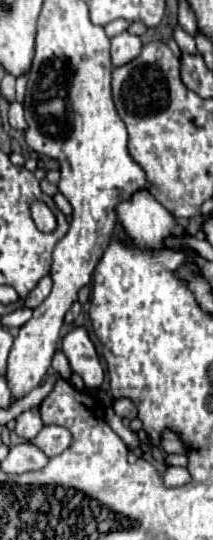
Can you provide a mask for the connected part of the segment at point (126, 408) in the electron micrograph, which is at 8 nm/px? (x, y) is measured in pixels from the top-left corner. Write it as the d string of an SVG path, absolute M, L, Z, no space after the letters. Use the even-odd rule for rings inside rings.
M120 398L120 400L114 400L114 412L120 416L120 418L136 418L136 406L126 400L126 398Z

